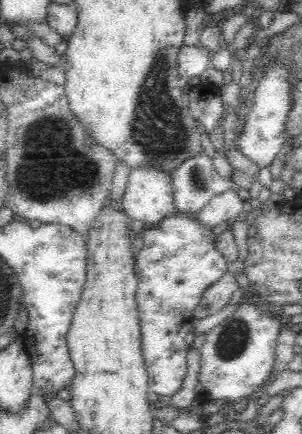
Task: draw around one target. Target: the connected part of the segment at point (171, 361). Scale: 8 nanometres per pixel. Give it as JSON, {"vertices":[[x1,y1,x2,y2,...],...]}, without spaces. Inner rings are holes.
{"vertices":[[174,212,154,222,143,234,143,246,135,258,135,271,138,279,136,289,139,326,141,329,141,348,147,369,148,391,158,396,173,396,184,382,187,374,187,351,192,330,193,310,202,292,216,282,227,270,226,259,216,248,216,236,212,228,204,226,195,214]]}

